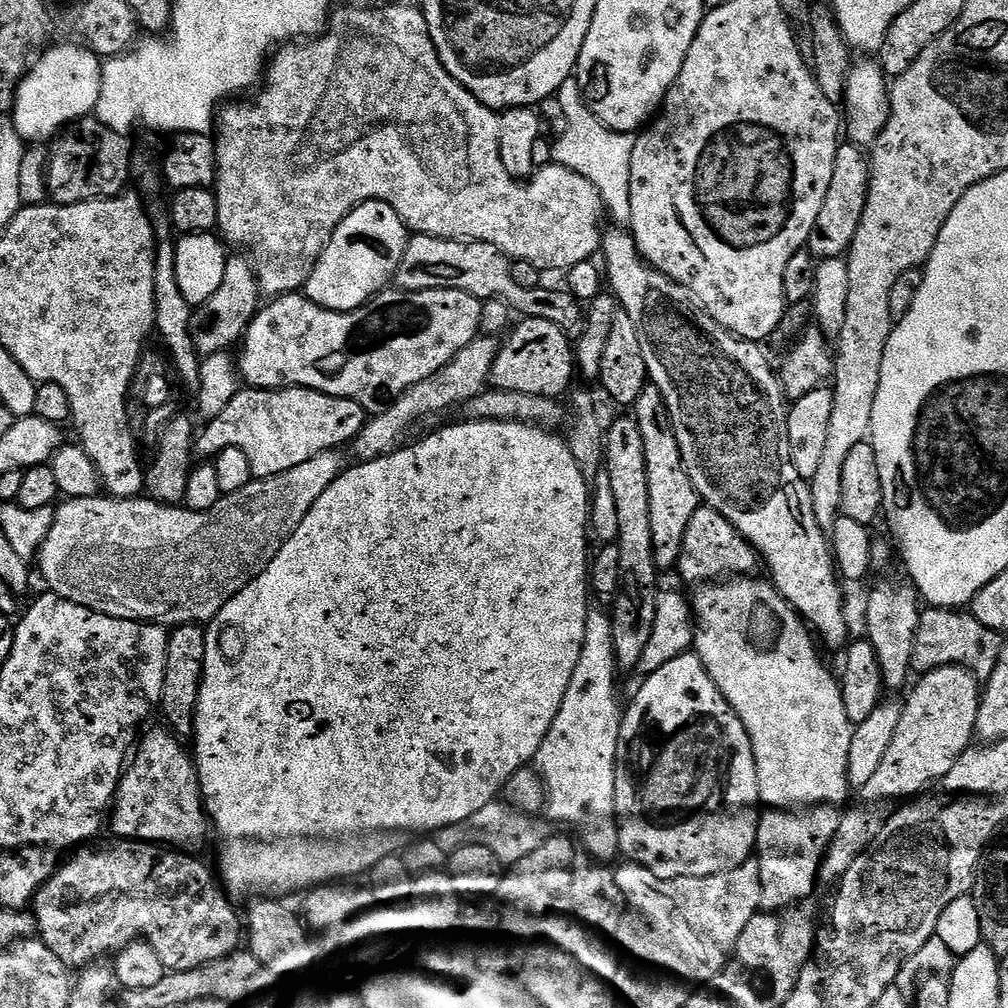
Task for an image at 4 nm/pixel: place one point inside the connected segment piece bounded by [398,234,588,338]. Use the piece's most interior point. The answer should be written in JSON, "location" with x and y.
{"location":[482,269]}

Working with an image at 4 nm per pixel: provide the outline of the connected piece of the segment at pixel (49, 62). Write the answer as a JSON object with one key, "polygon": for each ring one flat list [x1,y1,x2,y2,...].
{"polygon":[[72,43,76,44,49,47,33,63,28,75,20,83,16,95,14,121,25,141,44,140,52,135,55,137,63,124,76,119,79,121,96,111,96,103,100,100,101,57,83,43]]}

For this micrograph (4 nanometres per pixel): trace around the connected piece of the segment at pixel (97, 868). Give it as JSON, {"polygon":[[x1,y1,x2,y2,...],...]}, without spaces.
{"polygon":[[111,838,112,840,97,839,95,842,88,842,75,849,57,868,56,873,52,875,43,884,36,893,34,909,34,924,40,932,39,937,48,944,52,950,63,958,69,965,87,966,101,958,111,957,113,954,121,952,127,944,131,944,137,938,147,938,158,950,158,954,164,959,165,965,169,969,181,972,190,970,197,964,209,964,211,960,217,960,222,956,228,956,229,953,237,951,242,944,242,916,236,913,236,908,232,905,233,897,226,891,223,883,218,879,217,873,212,872,196,856,187,856,187,851,181,850,176,846,166,844,151,844,149,840,129,840,127,838]]}

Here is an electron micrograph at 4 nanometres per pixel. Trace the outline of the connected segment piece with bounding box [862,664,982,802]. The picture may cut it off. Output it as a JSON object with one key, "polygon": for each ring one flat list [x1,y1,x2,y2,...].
{"polygon":[[947,664,923,673,919,678,921,680,913,690,908,706,906,704,903,707,894,742,890,744,890,750,886,750,886,758,882,758,878,770,874,770,874,778,870,778,870,782,862,786,862,792,868,796,877,796,880,800,904,802,927,793,929,789,939,784,940,779,946,774,950,774,954,762,958,762,961,754,973,743,982,695,982,680,979,680,981,677,963,664]]}

